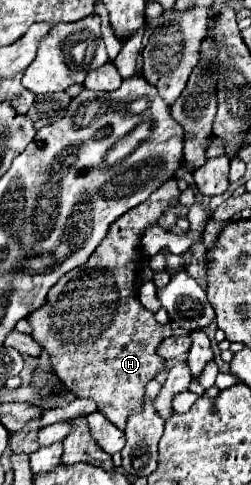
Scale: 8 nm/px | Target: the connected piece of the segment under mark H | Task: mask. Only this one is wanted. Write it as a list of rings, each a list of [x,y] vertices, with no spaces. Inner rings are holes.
[[[172,178],[152,192],[146,202],[120,216],[88,258],[88,264],[60,278],[48,292],[48,304],[26,318],[32,326],[32,338],[50,356],[50,364],[64,386],[76,398],[94,400],[98,412],[120,430],[124,430],[128,414],[142,408],[146,382],[164,368],[164,360],[156,356],[156,346],[172,336],[172,326],[158,324],[154,314],[140,304],[136,282],[148,264],[138,244],[144,232],[170,208],[174,208],[176,218],[188,216],[188,206],[180,204],[178,196],[180,190]]]

